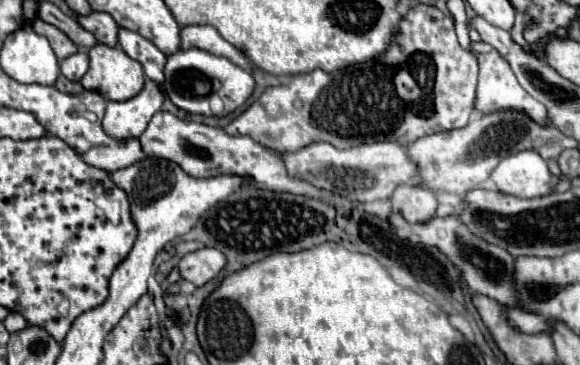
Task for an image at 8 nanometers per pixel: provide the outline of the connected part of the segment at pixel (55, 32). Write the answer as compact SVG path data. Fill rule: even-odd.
M39 18L33 22L33 30L49 40L49 44L51 44L51 48L53 48L57 60L65 60L67 56L79 52L77 46L75 46L59 28L55 28L55 26L51 26L51 24L39 20Z

